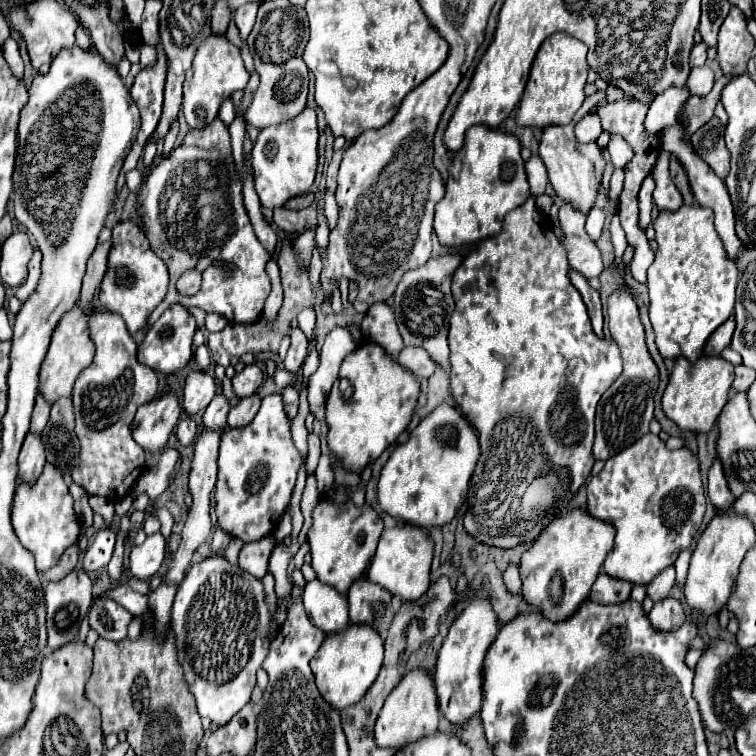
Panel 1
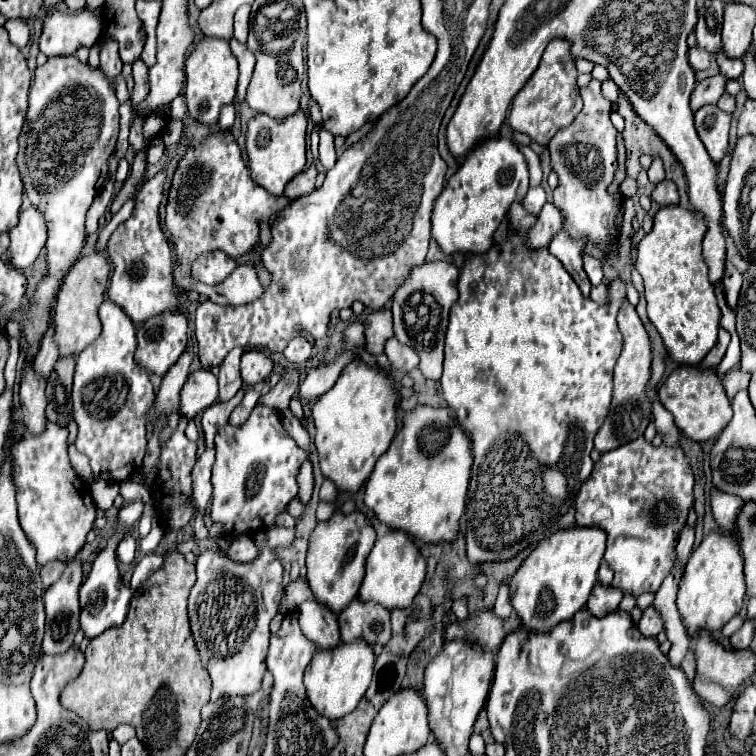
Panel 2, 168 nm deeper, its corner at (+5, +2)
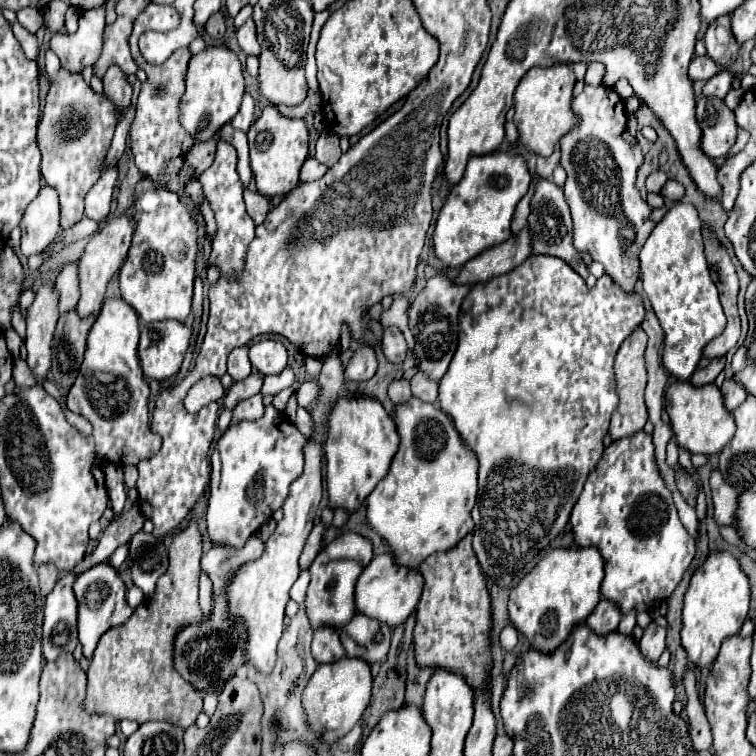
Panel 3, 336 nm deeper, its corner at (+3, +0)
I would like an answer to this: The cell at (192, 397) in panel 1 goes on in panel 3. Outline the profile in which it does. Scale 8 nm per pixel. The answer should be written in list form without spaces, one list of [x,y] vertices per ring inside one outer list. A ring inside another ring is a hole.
[[[204,376],[198,384],[194,384],[190,388],[190,392],[184,398],[184,408],[190,414],[196,414],[202,406],[210,404],[210,402],[218,402],[224,396],[224,386],[220,384],[220,380],[216,376]]]

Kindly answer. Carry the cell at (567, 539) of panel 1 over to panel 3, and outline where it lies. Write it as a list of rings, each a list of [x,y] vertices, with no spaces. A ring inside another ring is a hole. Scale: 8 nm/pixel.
[[[594,546],[550,550],[510,592],[510,622],[528,638],[532,648],[544,654],[556,650],[568,638],[572,626],[584,622],[598,604],[602,568],[602,556]]]

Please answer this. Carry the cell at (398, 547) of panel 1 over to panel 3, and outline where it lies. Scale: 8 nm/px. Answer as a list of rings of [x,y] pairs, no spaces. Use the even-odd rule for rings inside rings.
[[[378,554],[356,582],[356,610],[388,626],[400,626],[414,612],[424,588],[424,578],[416,568],[396,564],[392,554]]]

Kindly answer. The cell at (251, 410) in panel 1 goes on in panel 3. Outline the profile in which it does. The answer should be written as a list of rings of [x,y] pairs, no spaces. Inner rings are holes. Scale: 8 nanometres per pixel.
[[[256,394],[244,402],[240,402],[234,412],[232,412],[232,422],[240,422],[240,420],[258,420],[264,414],[264,406],[262,406],[262,394]]]

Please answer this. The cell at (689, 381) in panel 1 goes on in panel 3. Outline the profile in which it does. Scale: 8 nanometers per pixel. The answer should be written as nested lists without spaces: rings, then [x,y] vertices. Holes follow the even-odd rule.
[[[680,380],[674,382],[674,384],[668,388],[668,392],[666,392],[666,412],[668,412],[668,416],[670,416],[670,424],[672,424],[674,438],[676,438],[678,446],[686,448],[690,454],[696,454],[696,452],[698,452],[698,454],[706,454],[706,456],[716,454],[716,452],[720,452],[720,450],[730,442],[730,438],[732,438],[734,432],[736,432],[734,418],[732,418],[730,410],[726,410],[724,400],[722,400],[722,394],[720,394],[720,390],[716,388],[716,384],[706,384],[706,386],[696,388],[696,386],[692,386],[690,382],[680,382]]]

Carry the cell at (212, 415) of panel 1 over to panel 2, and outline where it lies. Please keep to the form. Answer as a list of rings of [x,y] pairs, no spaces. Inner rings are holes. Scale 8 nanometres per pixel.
[[[234,348],[232,352],[228,352],[228,356],[222,360],[220,364],[220,396],[218,400],[230,400],[240,388],[242,388],[242,376],[240,376],[240,356],[242,356],[242,348]]]

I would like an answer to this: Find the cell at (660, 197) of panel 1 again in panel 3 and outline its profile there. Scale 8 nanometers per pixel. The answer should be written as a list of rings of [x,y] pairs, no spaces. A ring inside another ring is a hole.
[[[668,180],[664,186],[662,186],[662,192],[660,192],[666,200],[670,202],[678,202],[682,196],[684,196],[684,186],[674,182],[674,180]]]

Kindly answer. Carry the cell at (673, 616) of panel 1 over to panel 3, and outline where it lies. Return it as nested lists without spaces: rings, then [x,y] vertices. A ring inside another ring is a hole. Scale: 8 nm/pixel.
[[[650,622],[644,628],[644,636],[638,642],[638,646],[640,646],[640,650],[646,658],[656,662],[660,658],[660,654],[664,652],[664,648],[666,648],[666,628],[658,626],[656,622]]]

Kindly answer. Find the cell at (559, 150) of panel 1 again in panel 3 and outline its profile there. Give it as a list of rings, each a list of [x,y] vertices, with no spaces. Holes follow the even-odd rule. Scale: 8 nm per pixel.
[[[584,86],[584,90],[574,98],[572,108],[582,108],[582,124],[576,126],[560,140],[560,166],[566,170],[568,178],[564,184],[564,198],[570,206],[572,216],[572,242],[578,252],[588,252],[596,262],[604,266],[604,272],[626,292],[634,292],[634,284],[640,274],[638,254],[644,246],[648,234],[652,232],[654,224],[648,222],[648,214],[652,212],[650,206],[640,198],[634,180],[636,170],[642,164],[644,156],[638,148],[630,148],[622,134],[626,132],[626,110],[624,100],[608,86]]]

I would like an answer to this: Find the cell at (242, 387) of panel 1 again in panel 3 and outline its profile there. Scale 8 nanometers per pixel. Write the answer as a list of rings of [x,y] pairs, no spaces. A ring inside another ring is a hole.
[[[262,340],[250,346],[250,362],[252,368],[264,376],[280,374],[286,366],[288,354],[282,342],[276,340]]]

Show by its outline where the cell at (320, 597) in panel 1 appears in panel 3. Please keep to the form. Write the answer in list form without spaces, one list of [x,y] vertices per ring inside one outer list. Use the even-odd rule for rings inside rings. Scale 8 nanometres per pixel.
[[[320,626],[318,630],[314,630],[314,640],[312,640],[312,654],[316,658],[318,664],[324,662],[334,662],[344,658],[344,650],[338,638],[338,630],[330,628],[330,626]]]

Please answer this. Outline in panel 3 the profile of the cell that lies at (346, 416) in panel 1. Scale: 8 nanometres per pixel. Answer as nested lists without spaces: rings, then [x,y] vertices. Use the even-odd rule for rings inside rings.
[[[362,394],[362,398],[350,398],[350,402],[338,402],[334,414],[330,414],[330,430],[324,440],[326,484],[332,508],[346,508],[354,512],[368,498],[374,486],[386,476],[388,466],[398,450],[398,432],[394,420],[384,406]]]

